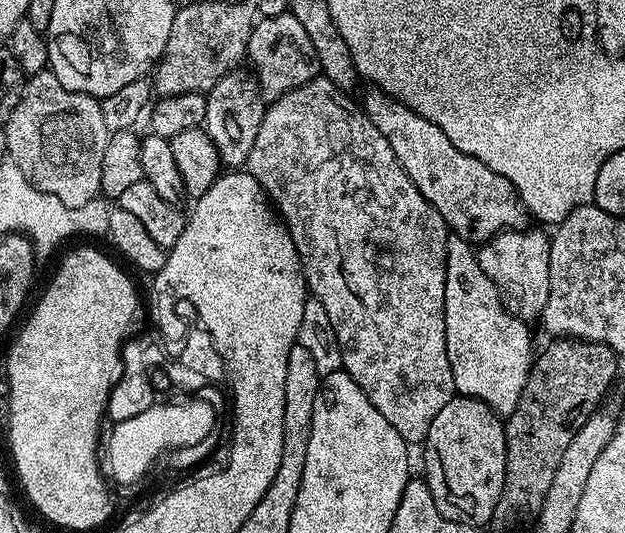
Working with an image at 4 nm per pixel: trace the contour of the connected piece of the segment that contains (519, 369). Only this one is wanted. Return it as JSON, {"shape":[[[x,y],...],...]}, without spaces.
{"shape":[[[453,234],[446,237],[444,314],[448,362],[452,366],[455,393],[484,402],[503,418],[510,416],[512,410],[516,410],[516,402],[520,402],[520,390],[524,390],[524,382],[530,376],[530,366],[536,355],[536,348],[530,345],[531,325],[507,312],[502,295],[496,290],[492,278],[488,278],[488,274],[480,270],[478,253],[472,247],[471,241]]]}

